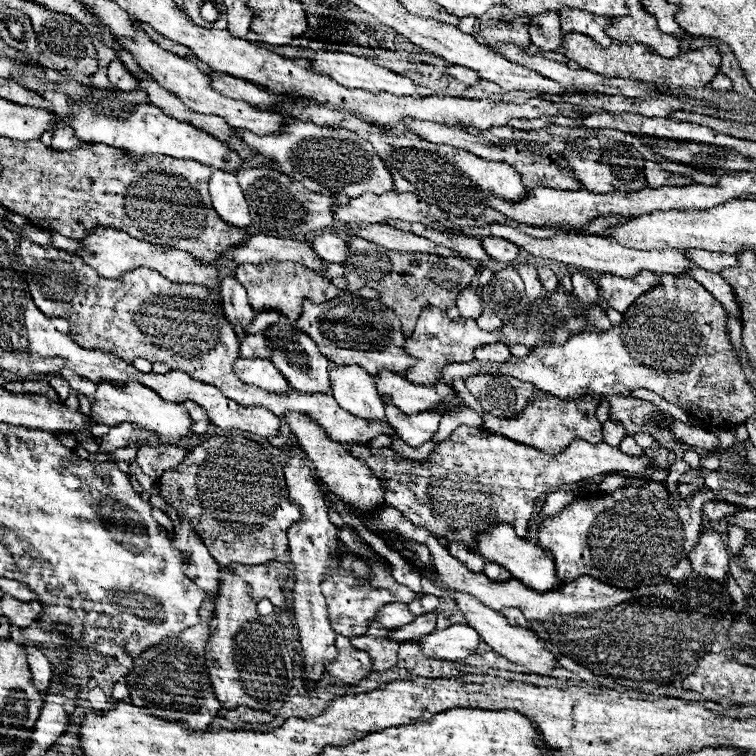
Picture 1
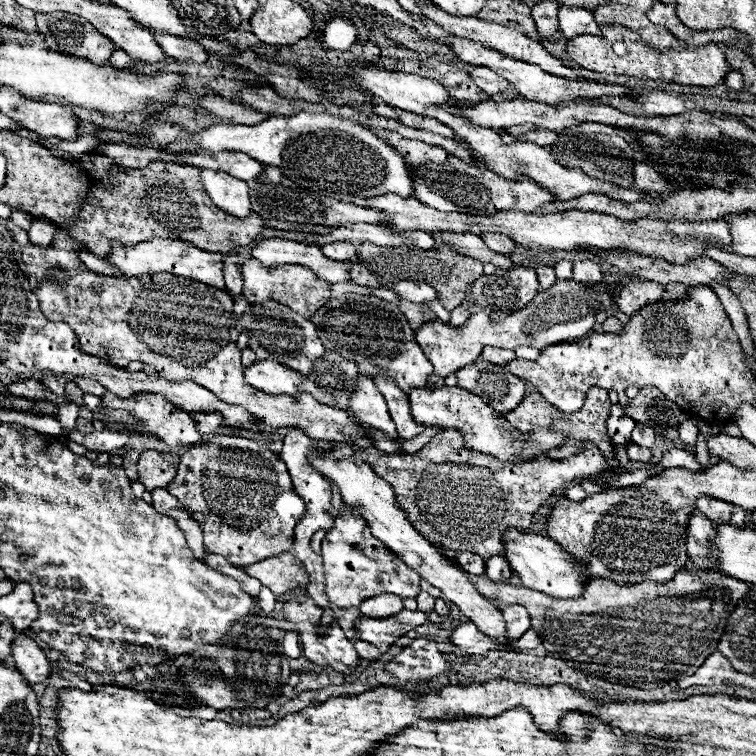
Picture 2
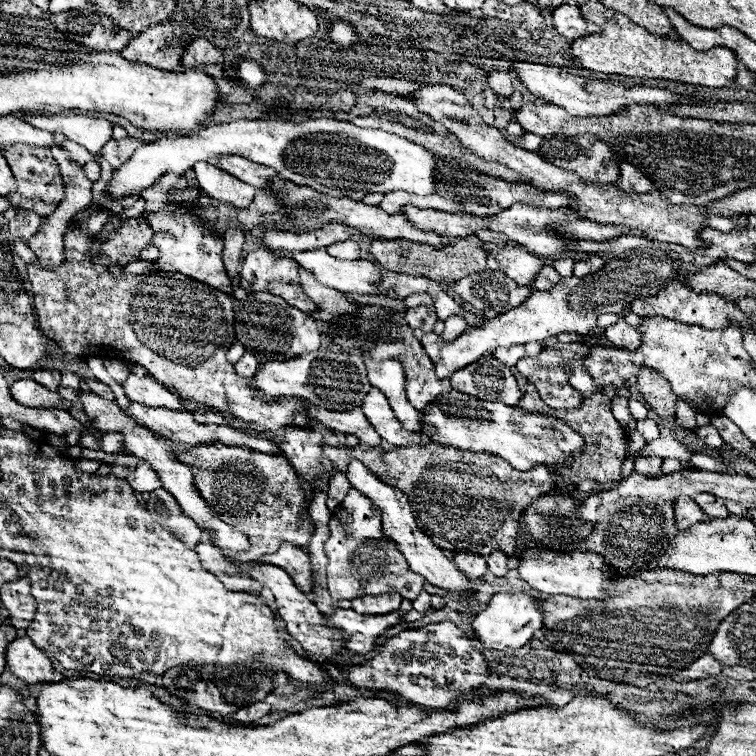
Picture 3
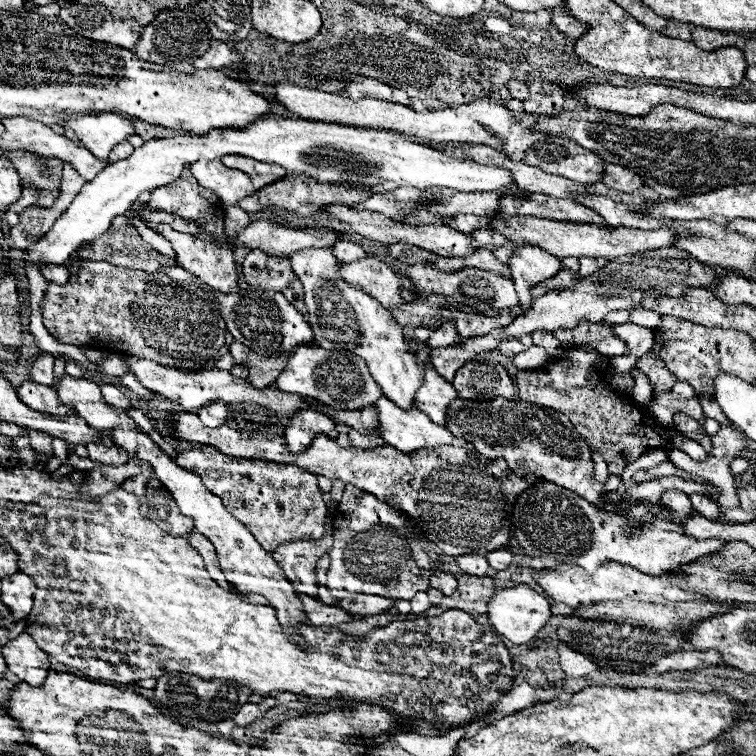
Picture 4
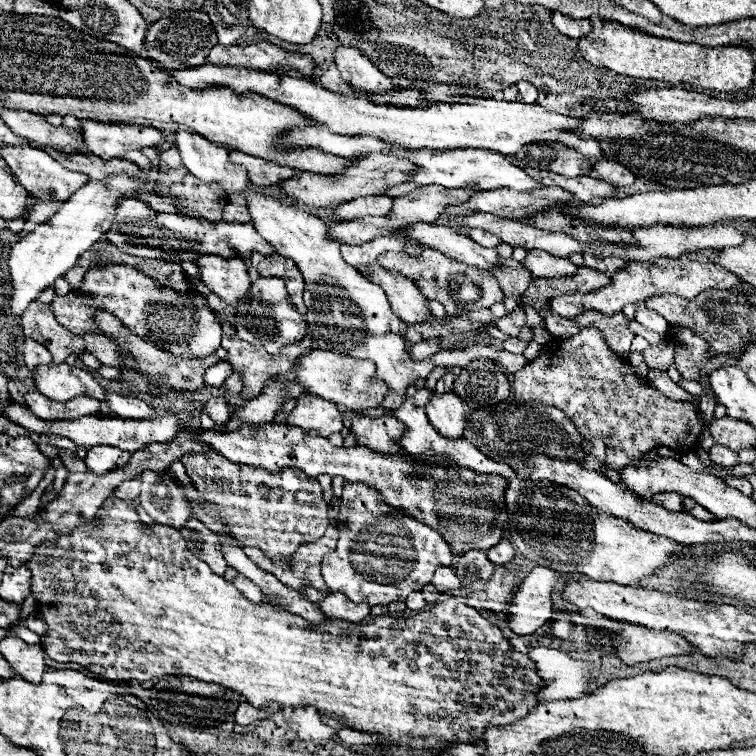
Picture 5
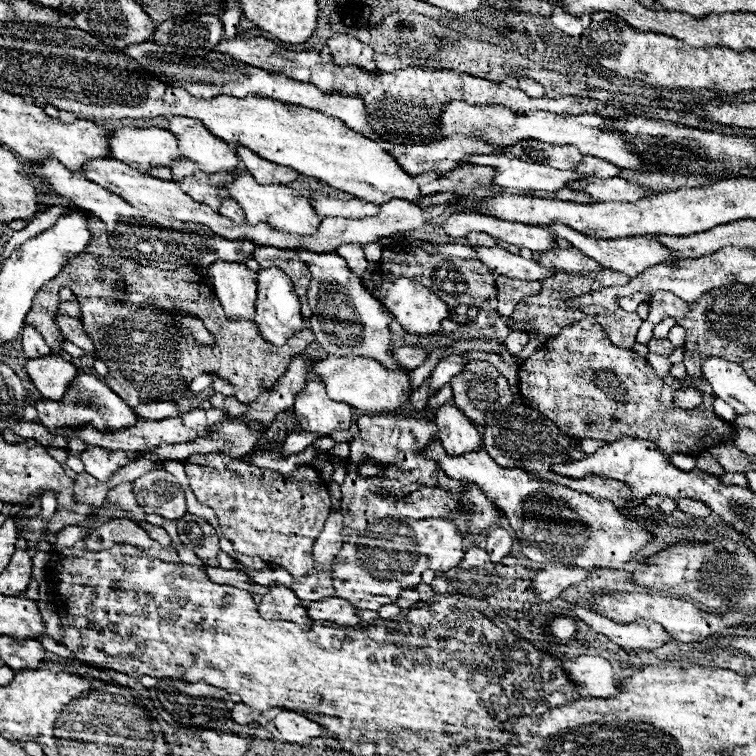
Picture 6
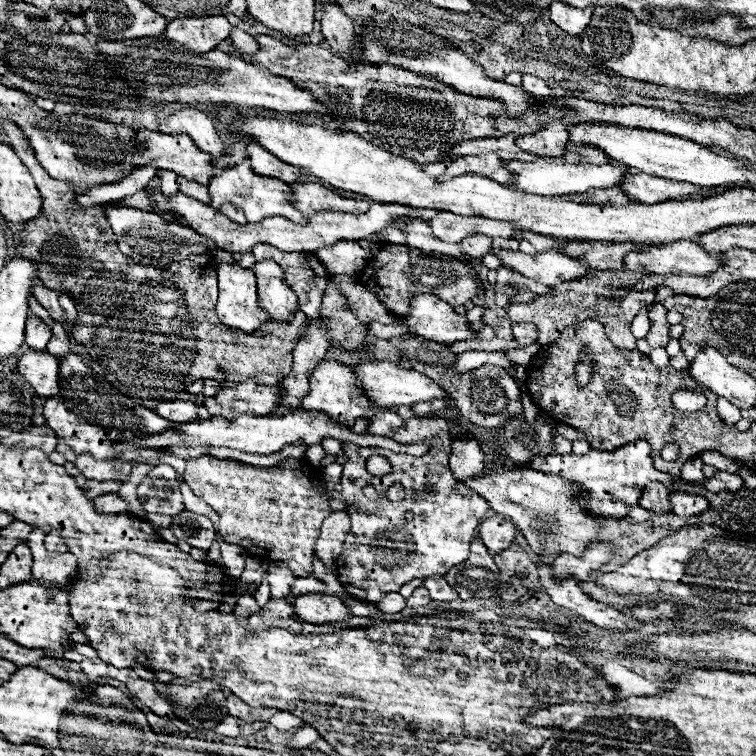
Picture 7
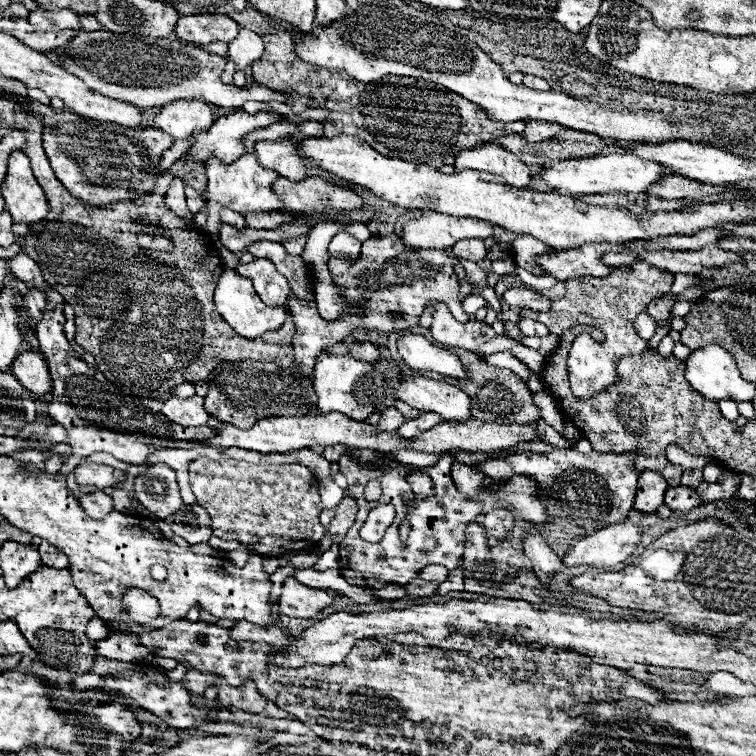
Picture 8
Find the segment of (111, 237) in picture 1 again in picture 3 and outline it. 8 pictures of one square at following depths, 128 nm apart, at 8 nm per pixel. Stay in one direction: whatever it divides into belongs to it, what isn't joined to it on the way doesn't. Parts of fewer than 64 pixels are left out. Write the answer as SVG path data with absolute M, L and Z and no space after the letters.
M166 210L166 212L158 212L158 214L148 216L148 222L154 230L152 244L160 250L160 258L152 262L158 272L180 272L188 278L210 284L216 290L232 294L232 282L226 276L224 264L222 264L222 248L224 248L222 238L214 238L210 234L210 230L202 228L198 218L188 212Z

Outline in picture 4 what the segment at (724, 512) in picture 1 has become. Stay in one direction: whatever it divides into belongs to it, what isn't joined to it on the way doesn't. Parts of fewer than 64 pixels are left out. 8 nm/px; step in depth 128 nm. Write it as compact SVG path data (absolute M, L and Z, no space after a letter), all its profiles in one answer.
M690 494L690 500L692 500L692 506L694 506L694 512L704 516L704 518L710 518L710 520L718 520L722 516L722 510L718 504L714 504L714 500L706 494Z

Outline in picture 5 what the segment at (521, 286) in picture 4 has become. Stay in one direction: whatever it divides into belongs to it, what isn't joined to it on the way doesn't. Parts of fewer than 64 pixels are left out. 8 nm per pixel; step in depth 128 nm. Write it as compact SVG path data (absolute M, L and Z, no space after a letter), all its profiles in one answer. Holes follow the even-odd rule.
M528 250L526 260L522 262L532 278L552 278L552 276L572 276L576 274L578 266L572 264L568 258L554 258L544 250ZM522 305L526 314L527 324L533 328L545 329L545 324L542 317L530 306Z

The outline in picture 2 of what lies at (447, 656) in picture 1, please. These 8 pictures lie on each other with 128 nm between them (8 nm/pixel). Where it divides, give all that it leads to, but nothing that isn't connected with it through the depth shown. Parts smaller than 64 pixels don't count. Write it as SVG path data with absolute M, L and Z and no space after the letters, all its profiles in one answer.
M464 622L464 624L456 626L448 638L454 646L458 646L462 650L462 654L472 654L472 656L502 648L496 642L492 642L490 638L486 638L486 634L482 634L472 622Z

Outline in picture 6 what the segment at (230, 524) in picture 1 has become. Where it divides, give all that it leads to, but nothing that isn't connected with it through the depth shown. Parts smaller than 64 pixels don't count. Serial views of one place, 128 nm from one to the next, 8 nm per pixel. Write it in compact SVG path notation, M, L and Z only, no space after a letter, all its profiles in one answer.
M194 454L186 460L186 476L198 502L214 510L220 532L234 544L236 552L260 556L264 562L278 564L294 578L306 576L314 568L310 552L332 508L330 496L326 494L326 484L316 470L306 470L306 466L302 466L296 468L294 474L274 474L274 470L258 470L258 466L250 466L238 458L226 458L222 454Z

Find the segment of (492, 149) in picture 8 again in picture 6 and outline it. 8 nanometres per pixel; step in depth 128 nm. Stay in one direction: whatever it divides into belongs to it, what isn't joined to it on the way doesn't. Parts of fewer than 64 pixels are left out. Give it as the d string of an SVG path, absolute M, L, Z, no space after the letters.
M460 166L454 172L440 176L438 180L420 186L422 196L434 196L436 192L454 192L458 198L472 194L478 188L492 184L494 168L490 166Z

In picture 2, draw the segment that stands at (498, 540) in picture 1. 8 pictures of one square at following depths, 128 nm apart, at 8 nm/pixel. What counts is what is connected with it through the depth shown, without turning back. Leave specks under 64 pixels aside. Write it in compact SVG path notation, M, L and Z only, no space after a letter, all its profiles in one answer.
M510 528L502 536L502 544L502 556L510 562L512 572L522 580L522 586L544 592L552 598L578 598L578 594L582 594L584 584L588 580L588 576L584 576L584 564L570 558L570 554L566 554L562 546L558 546L554 540L538 534L524 534L516 528Z

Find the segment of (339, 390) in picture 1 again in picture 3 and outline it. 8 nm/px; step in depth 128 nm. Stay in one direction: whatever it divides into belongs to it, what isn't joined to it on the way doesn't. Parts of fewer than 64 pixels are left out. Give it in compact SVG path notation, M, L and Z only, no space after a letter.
M380 390L368 392L368 404L362 404L362 412L370 420L370 424L376 428L376 432L382 436L382 440L394 444L394 446L412 446L412 444L428 444L432 438L424 434L422 430L410 434L408 430L402 430L402 424L394 418L394 412L390 410L386 396Z

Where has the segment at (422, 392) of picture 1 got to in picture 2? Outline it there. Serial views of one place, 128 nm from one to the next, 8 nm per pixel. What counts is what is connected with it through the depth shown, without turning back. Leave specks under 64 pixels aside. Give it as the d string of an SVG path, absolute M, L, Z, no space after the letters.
M440 386L434 390L422 390L414 388L408 392L408 402L412 410L412 418L428 428L440 426L440 428L456 428L464 436L464 444L470 446L470 450L478 450L482 454L490 454L504 462L524 462L534 456L546 454L546 450L560 446L564 442L564 436L554 430L536 430L530 436L516 434L516 430L510 430L510 424L504 420L502 414L496 414L478 398L476 394L470 394L468 390L462 390L458 386Z

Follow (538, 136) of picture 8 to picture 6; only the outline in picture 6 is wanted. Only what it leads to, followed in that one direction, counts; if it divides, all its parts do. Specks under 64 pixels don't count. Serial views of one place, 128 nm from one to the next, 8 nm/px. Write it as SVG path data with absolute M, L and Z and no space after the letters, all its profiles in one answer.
M522 140L514 144L510 152L526 162L538 162L558 170L576 170L576 166L582 162L582 154L578 154L578 150L572 146L554 146L538 140Z

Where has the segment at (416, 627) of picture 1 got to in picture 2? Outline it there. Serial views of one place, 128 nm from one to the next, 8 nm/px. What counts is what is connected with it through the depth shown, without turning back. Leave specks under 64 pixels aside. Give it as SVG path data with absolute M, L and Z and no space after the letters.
M402 610L402 614L384 620L360 618L360 622L356 624L356 634L364 642L376 646L380 652L386 652L390 646L396 644L398 638L406 636L416 626L424 626L424 624L428 624L426 612Z

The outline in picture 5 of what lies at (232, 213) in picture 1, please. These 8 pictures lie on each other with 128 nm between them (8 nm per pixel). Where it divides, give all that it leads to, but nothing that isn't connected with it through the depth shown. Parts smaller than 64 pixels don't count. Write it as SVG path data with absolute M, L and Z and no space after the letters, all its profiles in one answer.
M182 126L176 132L176 148L180 150L184 166L202 182L216 182L230 196L242 196L250 188L250 180L244 166L228 160L228 150L198 138L194 132L186 132Z

